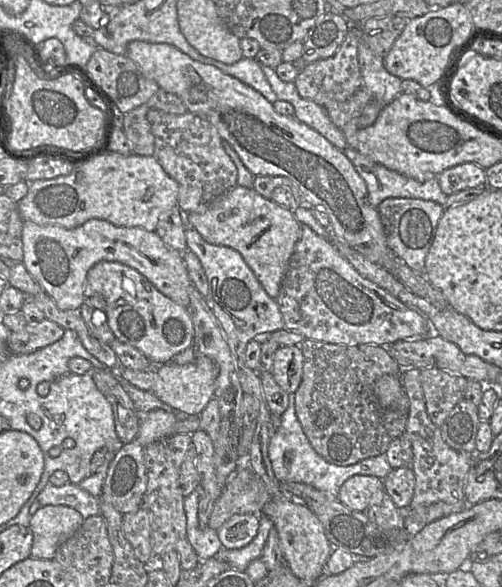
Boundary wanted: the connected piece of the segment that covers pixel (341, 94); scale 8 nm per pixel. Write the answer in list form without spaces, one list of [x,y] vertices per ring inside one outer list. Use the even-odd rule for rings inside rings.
[[[353,25],[333,56],[303,66],[294,82],[300,96],[324,108],[329,101],[346,101],[362,88],[363,78],[358,61],[359,42],[360,29]]]

